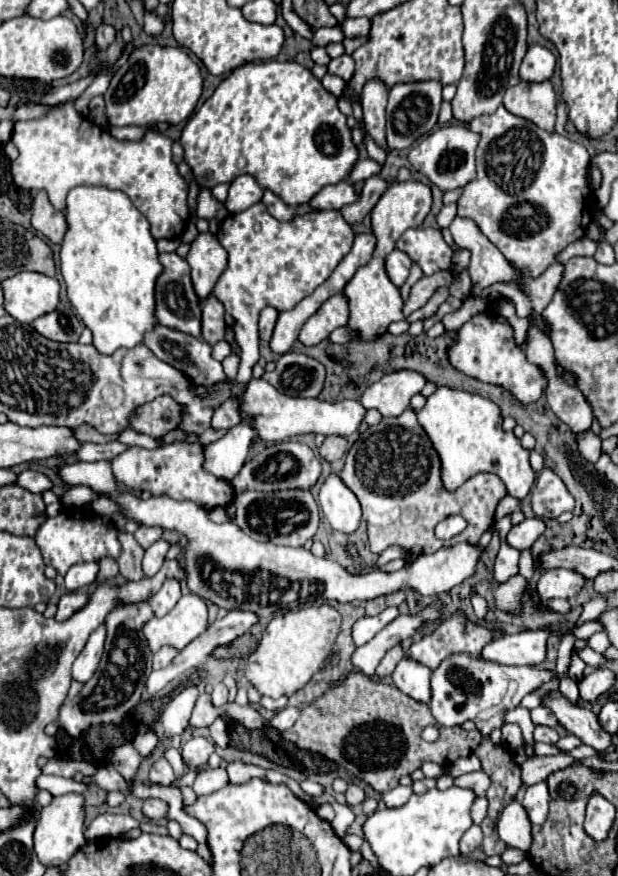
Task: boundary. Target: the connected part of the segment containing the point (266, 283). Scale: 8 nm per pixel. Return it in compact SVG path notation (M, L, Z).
M257 203L247 211L227 215L221 221L217 237L229 253L229 263L223 275L217 279L213 295L235 319L233 331L239 343L241 363L231 385L231 395L213 413L211 427L215 431L231 429L241 423L241 395L253 379L251 371L259 359L259 311L269 305L279 311L293 309L301 299L311 295L313 289L325 283L339 261L349 253L355 233L339 211L309 211L297 215L289 223L281 223L267 213L263 203Z

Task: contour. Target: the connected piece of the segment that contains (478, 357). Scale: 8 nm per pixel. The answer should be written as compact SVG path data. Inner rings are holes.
M479 313L463 327L459 327L459 339L449 349L449 359L451 365L455 365L469 377L511 391L523 405L535 403L547 387L547 379L543 377L541 369L527 361L525 347L515 345L511 325L507 325L507 321L497 313L495 315Z

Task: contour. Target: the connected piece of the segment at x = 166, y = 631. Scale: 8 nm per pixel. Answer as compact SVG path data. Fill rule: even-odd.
M193 593L183 595L165 617L153 617L143 625L145 639L153 653L157 653L163 645L171 645L181 651L205 629L207 605L201 597L195 597Z

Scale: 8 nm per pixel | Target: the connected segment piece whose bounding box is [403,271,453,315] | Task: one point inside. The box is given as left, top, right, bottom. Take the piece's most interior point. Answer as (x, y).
(420, 292)

